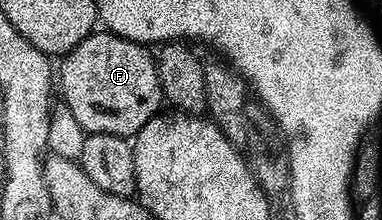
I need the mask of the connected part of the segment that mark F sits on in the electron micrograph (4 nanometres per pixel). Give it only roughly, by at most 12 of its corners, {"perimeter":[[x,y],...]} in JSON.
{"perimeter":[[111,32],[63,55],[84,132],[135,136],[162,106],[153,51]]}

